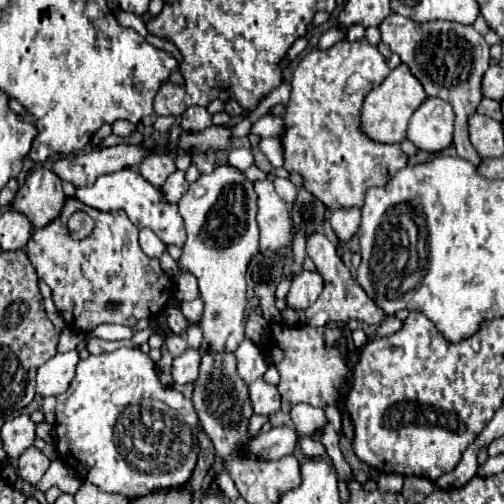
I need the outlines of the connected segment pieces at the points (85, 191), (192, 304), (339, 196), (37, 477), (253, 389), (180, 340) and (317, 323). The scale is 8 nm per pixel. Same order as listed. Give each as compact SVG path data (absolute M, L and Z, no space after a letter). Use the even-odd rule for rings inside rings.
M121 169L115 173L101 175L91 187L77 187L75 197L81 203L99 211L113 211L113 209L125 211L127 217L133 221L133 225L137 225L139 229L149 227L165 245L179 245L179 247L185 245L185 239L187 239L185 223L177 213L177 205L165 203L163 195L159 195L159 189L149 181L145 181L135 169Z
M197 297L195 301L189 301L189 303L181 303L181 311L183 311L183 315L187 317L189 323L197 323L201 313L203 313L203 301L201 301L201 297Z
M343 39L341 43L329 47L327 51L315 49L311 53L307 53L301 63L297 65L291 85L291 101L285 109L283 121L285 121L285 135L283 135L283 149L285 149L285 169L287 171L295 171L305 179L305 189L309 193L313 193L319 201L323 201L323 205L329 211L335 209L343 209L343 207L363 207L363 199L367 189L371 187L371 177L377 173L377 179L381 185L385 185L399 169L407 167L407 155L401 151L399 143L377 143L373 139L369 139L359 125L359 111L363 105L365 95L371 91L371 87L379 85L387 75L389 75L389 65L385 61L385 57L377 51L377 47L369 45L367 39L359 39L359 41L347 41ZM353 73L359 73L365 83L361 87L357 87L355 91L347 93L345 85L349 81L349 77ZM381 167L387 169L387 175L381 173Z
M29 447L17 459L17 473L29 485L37 485L41 481L41 477L45 475L47 467L49 467L49 459L37 447Z
M263 377L249 385L249 395L253 403L253 411L261 415L273 415L281 409L281 395L275 385L267 383Z
M171 335L171 337L165 339L165 347L169 349L169 353L171 353L173 357L177 357L177 355L181 355L181 353L187 349L187 341L185 341L185 337Z
M317 231L307 237L307 255L313 259L321 277L325 281L329 281L329 285L323 287L323 293L319 295L319 299L309 307L309 311L305 311L309 327L323 327L325 321L329 321L329 319L343 321L343 323L347 323L349 319L357 319L357 321L363 321L363 323L375 325L375 327L385 321L385 317L387 317L385 311L381 307L377 307L377 303L373 299L369 299L367 293L355 283L355 279L351 277L351 273L343 265L341 257L337 255L335 245L323 233Z

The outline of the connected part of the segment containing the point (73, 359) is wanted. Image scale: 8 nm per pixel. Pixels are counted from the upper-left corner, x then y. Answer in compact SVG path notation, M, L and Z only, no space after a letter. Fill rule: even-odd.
M77 351L57 353L45 365L37 369L37 393L43 397L57 397L65 393L75 377L75 365L79 361Z

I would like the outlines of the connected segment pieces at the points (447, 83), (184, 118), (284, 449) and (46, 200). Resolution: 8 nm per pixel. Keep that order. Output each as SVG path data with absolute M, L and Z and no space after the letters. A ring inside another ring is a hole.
M391 13L379 25L383 43L389 45L393 53L399 53L401 61L413 71L421 81L427 95L449 101L455 109L455 147L461 159L477 165L481 159L473 145L469 143L469 117L475 113L477 105L483 99L481 79L489 69L489 45L483 35L479 35L471 25L459 25L451 21L433 21L433 23L415 23L403 15Z
M189 107L183 115L181 115L181 129L189 131L189 133L199 133L205 131L211 125L211 115L207 113L205 107Z
M273 427L269 433L259 433L249 441L249 453L261 455L261 459L281 459L285 455L291 455L297 447L297 433L289 427Z
M37 167L19 187L13 209L29 217L33 227L45 227L51 223L65 203L61 179L47 167Z

